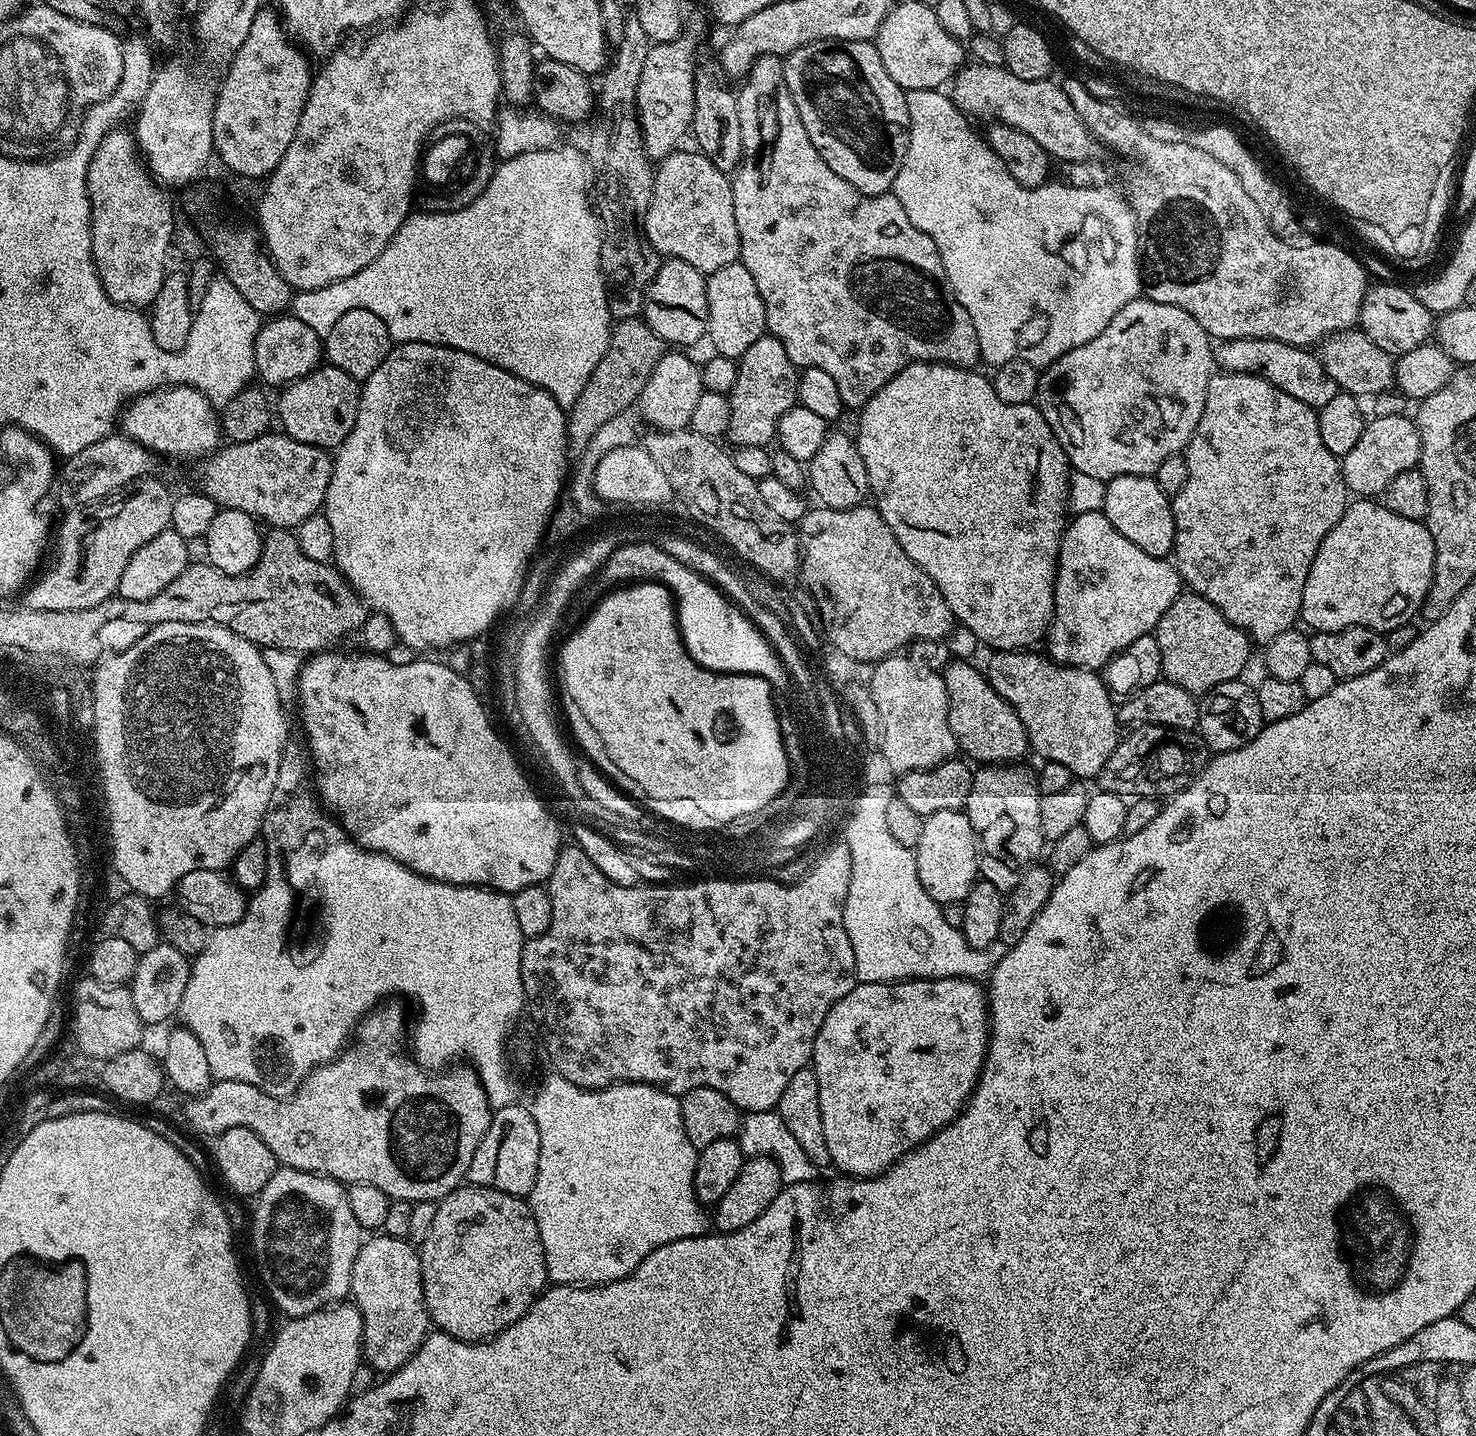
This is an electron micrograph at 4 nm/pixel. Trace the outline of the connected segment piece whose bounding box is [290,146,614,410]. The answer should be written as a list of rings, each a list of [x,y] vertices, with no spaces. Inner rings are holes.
[[[560,147],[543,148],[501,159],[491,173],[493,176],[489,178],[488,185],[480,193],[477,191],[469,204],[454,210],[453,213],[420,210],[409,215],[404,225],[394,234],[394,238],[390,238],[386,250],[382,250],[382,254],[378,254],[378,258],[374,258],[370,266],[358,270],[358,274],[350,274],[350,278],[342,278],[325,288],[297,291],[290,305],[291,315],[296,316],[298,322],[306,322],[306,326],[310,326],[314,334],[323,338],[330,334],[334,322],[338,322],[342,314],[365,308],[370,310],[370,314],[378,314],[378,318],[382,318],[390,338],[396,344],[437,344],[443,348],[453,348],[462,350],[466,354],[474,354],[546,390],[552,395],[554,402],[558,402],[560,408],[565,410],[572,408],[574,402],[578,402],[578,396],[585,389],[586,382],[590,382],[590,374],[594,374],[594,366],[598,366],[602,354],[606,354],[614,319],[608,308],[609,294],[604,286],[603,272],[599,264],[601,226],[590,199],[588,167],[584,161],[584,152],[581,149]]]

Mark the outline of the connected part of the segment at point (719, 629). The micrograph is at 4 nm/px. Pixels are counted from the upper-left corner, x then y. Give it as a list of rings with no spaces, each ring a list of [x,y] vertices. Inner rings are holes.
[[[666,554],[660,574],[638,574],[638,577],[668,580],[676,592],[680,592],[680,620],[684,620],[684,636],[688,636],[688,652],[696,652],[696,660],[712,664],[712,668],[744,668],[744,672],[777,674],[778,664],[768,664],[764,656],[771,655],[771,645],[755,623],[733,601],[729,600],[715,584],[691,572],[682,562]],[[666,574],[666,576],[664,576]]]

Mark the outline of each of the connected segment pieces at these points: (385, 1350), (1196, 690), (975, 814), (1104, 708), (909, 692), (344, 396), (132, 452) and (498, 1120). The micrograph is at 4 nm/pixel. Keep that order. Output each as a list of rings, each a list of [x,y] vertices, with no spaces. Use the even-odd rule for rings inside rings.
[[[372,1234],[354,1258],[351,1299],[362,1314],[363,1359],[376,1374],[397,1372],[422,1346],[430,1331],[417,1245],[403,1236]]]
[[[1191,590],[1181,594],[1162,614],[1154,635],[1158,650],[1162,650],[1163,679],[1182,686],[1197,698],[1214,690],[1214,686],[1222,686],[1222,682],[1241,679],[1254,649],[1248,633],[1230,623],[1214,602]]]
[[[1013,762],[977,767],[972,774],[970,798],[966,798],[963,806],[963,811],[970,818],[970,826],[974,826],[980,851],[979,875],[986,882],[994,882],[994,886],[1005,894],[1018,886],[1024,871],[1033,867],[1035,860],[1032,859],[1046,848],[1036,772],[1024,766]]]
[[[1017,650],[1014,652],[996,652],[993,660],[986,667],[986,675],[989,684],[994,686],[994,690],[1009,704],[1018,714],[1018,718],[1022,722],[1022,726],[1028,735],[1028,743],[1033,753],[1037,752],[1040,758],[1044,760],[1053,760],[1054,762],[1062,762],[1062,766],[1066,766],[1066,770],[1070,770],[1073,777],[1088,778],[1084,776],[1099,777],[1102,766],[1106,766],[1106,758],[1110,758],[1110,754],[1116,749],[1118,739],[1118,708],[1114,703],[1112,695],[1106,690],[1103,679],[1091,668],[1070,668],[1067,664],[1058,664],[1055,660],[1047,655],[1039,656],[1036,650]]]
[[[904,654],[885,656],[875,667],[872,690],[882,733],[878,748],[884,751],[885,762],[896,774],[903,774],[933,768],[943,760],[953,759],[957,747],[948,721],[943,675],[916,660],[907,660]]]
[[[325,363],[281,391],[284,393],[280,401],[274,404],[275,415],[280,415],[279,427],[284,435],[298,442],[335,450],[343,444],[350,430],[354,430],[360,405],[360,389],[361,385],[350,374]]]
[[[104,436],[93,444],[92,441],[85,443],[79,454],[63,461],[54,496],[60,499],[61,509],[85,508],[87,504],[94,504],[114,495],[119,488],[125,488],[130,482],[153,475],[152,460],[154,461],[153,453],[129,436]]]
[[[517,1102],[495,1109],[486,1134],[482,1134],[482,1142],[478,1142],[478,1150],[474,1150],[474,1158],[470,1158],[467,1183],[477,1188],[502,1190],[502,1194],[511,1196],[531,1197],[538,1178],[539,1149],[538,1122],[534,1122],[527,1103]]]

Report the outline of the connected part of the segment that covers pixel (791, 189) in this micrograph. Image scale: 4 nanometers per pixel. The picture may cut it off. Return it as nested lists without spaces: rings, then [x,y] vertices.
[[[759,56],[748,71],[744,84],[735,93],[738,104],[739,125],[742,134],[742,158],[739,167],[731,177],[732,197],[734,198],[734,222],[738,222],[738,238],[740,239],[739,263],[750,270],[754,283],[758,286],[758,294],[762,294],[762,302],[766,310],[767,335],[778,338],[790,357],[790,362],[797,369],[817,368],[826,370],[830,378],[838,386],[838,394],[842,394],[845,409],[859,409],[874,395],[894,374],[898,374],[911,364],[953,364],[956,368],[975,369],[981,363],[978,346],[978,330],[974,330],[974,322],[970,322],[970,314],[962,310],[958,298],[950,290],[950,282],[946,278],[946,270],[942,266],[942,258],[938,254],[938,246],[934,246],[934,238],[930,234],[922,234],[914,222],[902,210],[902,202],[894,194],[867,196],[862,194],[846,178],[838,178],[830,166],[818,154],[814,142],[810,142],[810,134],[806,134],[806,126],[802,126],[802,118],[798,118],[798,110],[794,106],[794,98],[786,86],[784,77],[784,61],[779,56]]]

